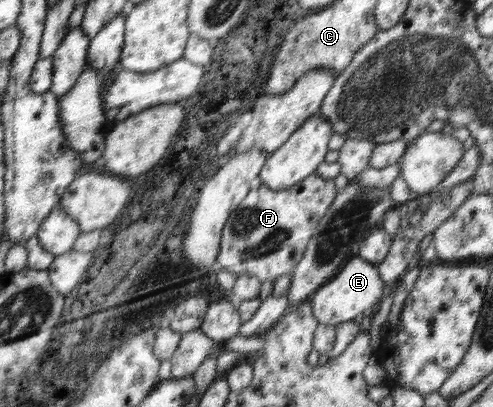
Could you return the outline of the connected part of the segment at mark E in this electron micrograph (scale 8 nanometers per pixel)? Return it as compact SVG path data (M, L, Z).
M352 256L337 275L320 287L309 299L315 318L315 324L337 326L352 321L359 313L370 312L383 293L384 281L380 277L377 264L365 261L359 256Z

